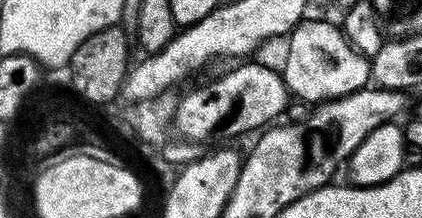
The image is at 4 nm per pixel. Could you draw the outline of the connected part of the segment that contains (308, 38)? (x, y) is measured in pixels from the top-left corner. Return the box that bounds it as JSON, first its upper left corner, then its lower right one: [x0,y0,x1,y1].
[282,18,371,104]

